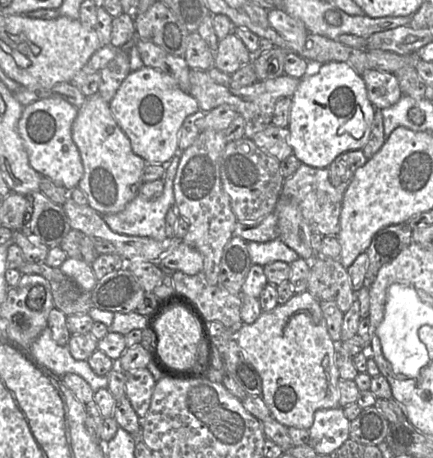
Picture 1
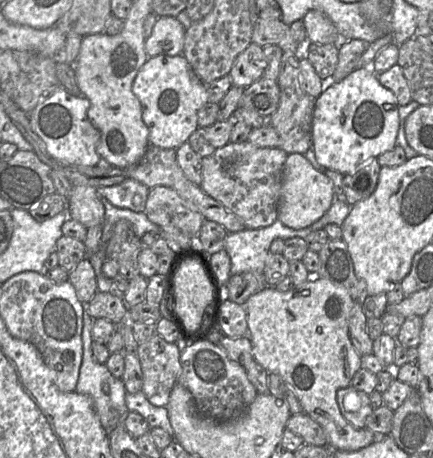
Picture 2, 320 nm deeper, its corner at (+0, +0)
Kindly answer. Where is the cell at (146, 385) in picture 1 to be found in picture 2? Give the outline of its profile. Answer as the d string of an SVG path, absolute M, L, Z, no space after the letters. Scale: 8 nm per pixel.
M155 333L148 341L139 345L139 358L143 381L142 392L156 407L166 407L173 387L181 373L180 355L183 340L169 343Z

